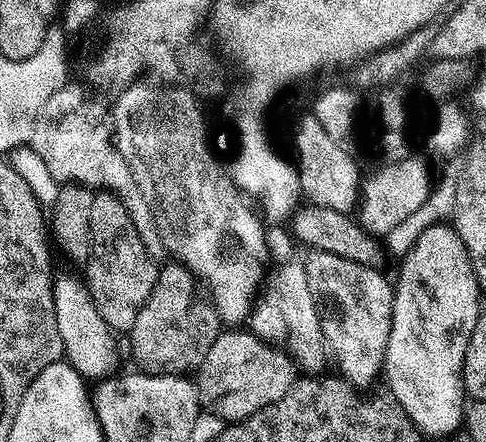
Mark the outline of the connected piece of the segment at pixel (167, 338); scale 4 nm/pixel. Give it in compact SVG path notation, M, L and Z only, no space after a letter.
M181 265L170 266L174 267L166 267L157 272L154 288L150 290L148 301L144 301L134 326L128 332L128 338L130 351L146 375L182 377L201 367L202 359L210 348L212 335L206 332L194 308L194 289L189 272Z

